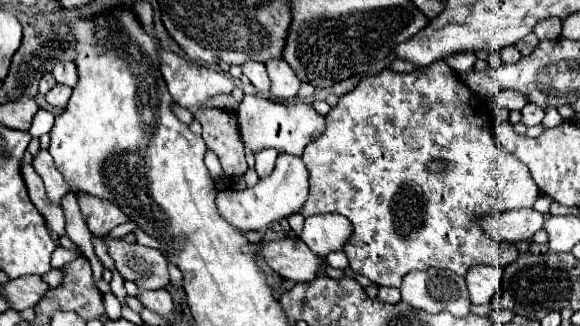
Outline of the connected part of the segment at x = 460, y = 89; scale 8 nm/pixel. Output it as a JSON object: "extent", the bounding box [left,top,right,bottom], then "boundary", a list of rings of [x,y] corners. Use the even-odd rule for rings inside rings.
{"extent":[299,61,539,287],"boundary":[[[435,61],[435,63],[427,65],[427,67],[415,69],[413,73],[397,73],[397,71],[391,71],[391,69],[383,69],[375,77],[361,79],[361,83],[351,93],[347,93],[347,95],[343,95],[339,99],[339,103],[327,115],[327,129],[323,131],[323,135],[305,149],[303,161],[305,161],[307,171],[309,171],[309,185],[311,185],[311,189],[309,189],[309,197],[303,203],[303,207],[301,207],[299,213],[303,217],[311,217],[311,215],[317,215],[317,213],[341,213],[341,215],[345,215],[353,223],[353,235],[347,241],[347,245],[343,247],[343,251],[345,251],[345,255],[349,259],[349,267],[355,273],[365,275],[367,279],[371,279],[379,287],[399,287],[401,281],[403,281],[403,277],[409,271],[415,271],[415,269],[431,269],[431,267],[435,267],[435,269],[449,269],[449,271],[453,271],[457,275],[465,275],[473,265],[505,267],[505,265],[513,263],[519,257],[519,253],[515,251],[515,245],[513,243],[491,241],[491,237],[487,237],[477,227],[475,219],[479,215],[483,215],[483,213],[497,213],[497,211],[515,209],[515,207],[533,207],[535,199],[539,197],[539,189],[535,187],[535,181],[531,179],[527,167],[523,163],[519,163],[513,155],[507,155],[507,153],[501,151],[501,147],[493,139],[493,129],[495,129],[495,119],[493,119],[493,113],[491,113],[489,103],[485,99],[477,97],[475,93],[471,93],[459,81],[459,77],[455,75],[455,71],[445,61]],[[343,121],[345,121],[345,135],[349,133],[349,137],[345,139],[345,147],[343,147]],[[437,157],[445,159],[449,165],[441,173],[429,173],[427,171],[427,163],[431,159],[437,159]]]}

